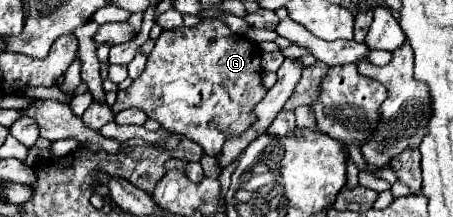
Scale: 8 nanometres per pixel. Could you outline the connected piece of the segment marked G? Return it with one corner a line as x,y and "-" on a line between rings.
202,20
196,28
164,30
152,48
144,72
132,82
130,88
118,92
112,112
118,114
126,108
140,108
162,124
162,128
180,132
182,136
194,140
204,148
208,156
218,156
226,136
244,126
244,114
252,114
252,108
266,96
266,88
260,84
262,66
260,66
260,48
258,44
246,40
244,36
234,34
220,20

